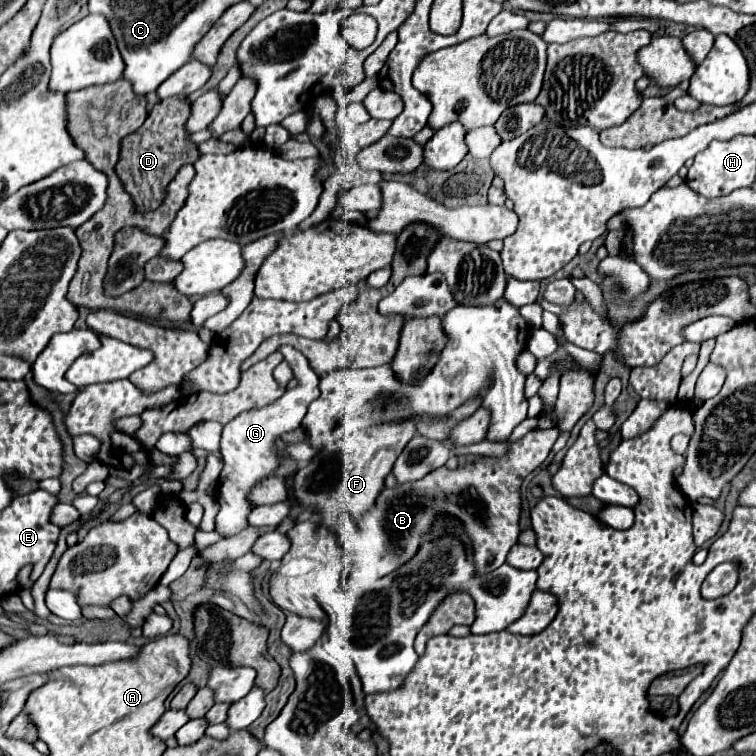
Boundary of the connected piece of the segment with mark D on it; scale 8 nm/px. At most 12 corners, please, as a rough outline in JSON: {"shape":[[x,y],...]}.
{"shape":[[171,96],[123,138],[115,166],[137,210],[155,210],[197,144]]}

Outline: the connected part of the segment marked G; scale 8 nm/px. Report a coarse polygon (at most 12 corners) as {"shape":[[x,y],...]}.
{"shape":[[281,346],[297,388],[223,426],[215,532],[247,528],[249,494],[281,464],[277,440],[319,398],[319,376]]}

